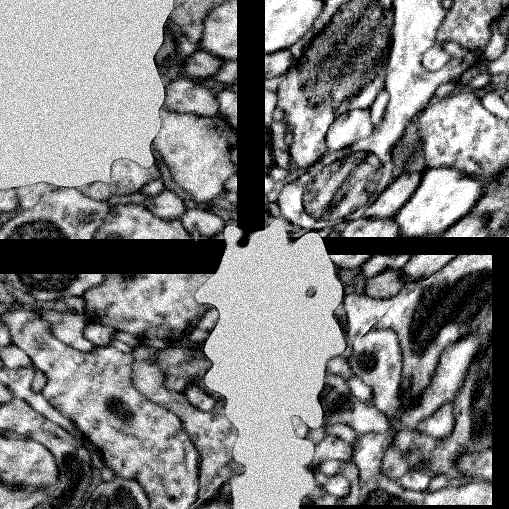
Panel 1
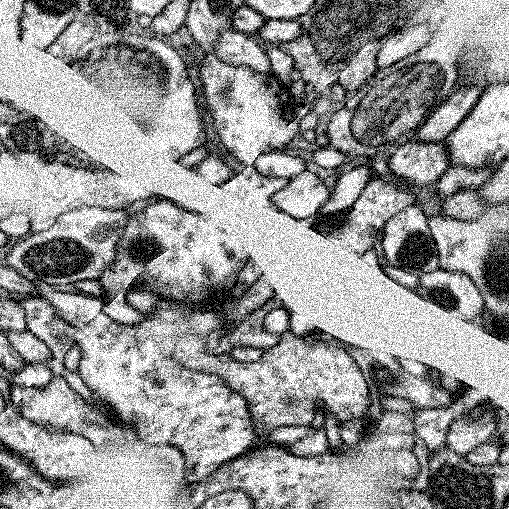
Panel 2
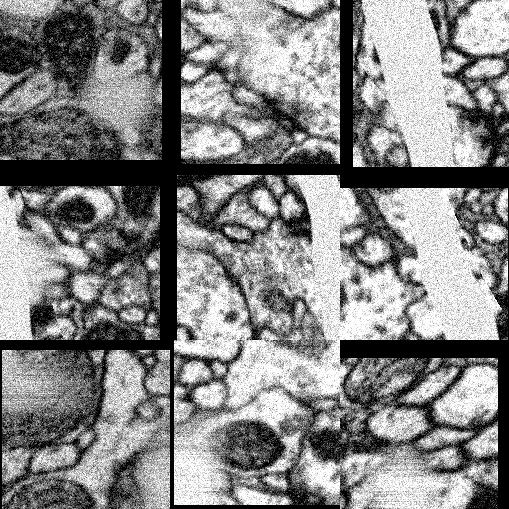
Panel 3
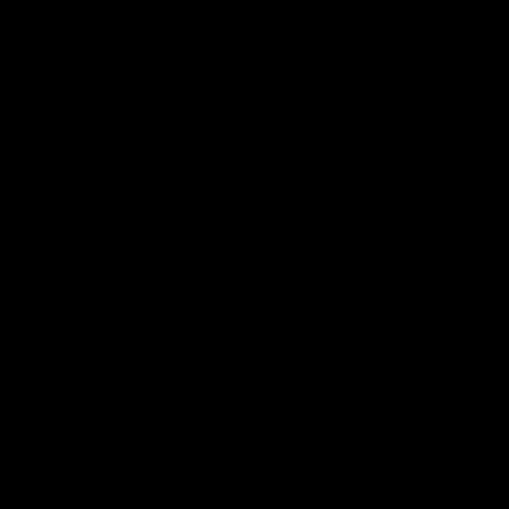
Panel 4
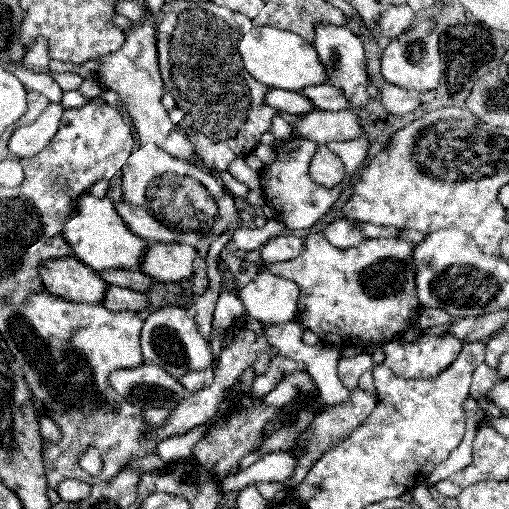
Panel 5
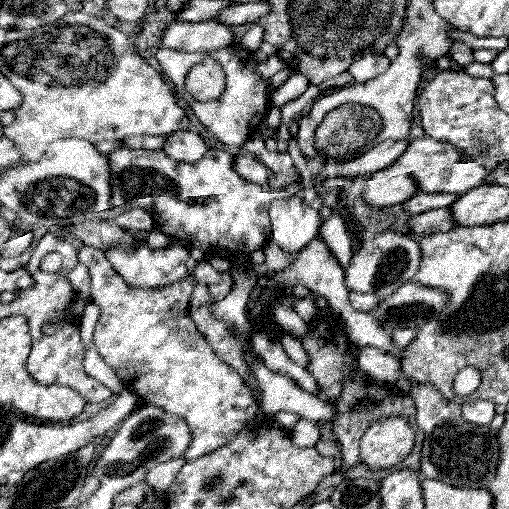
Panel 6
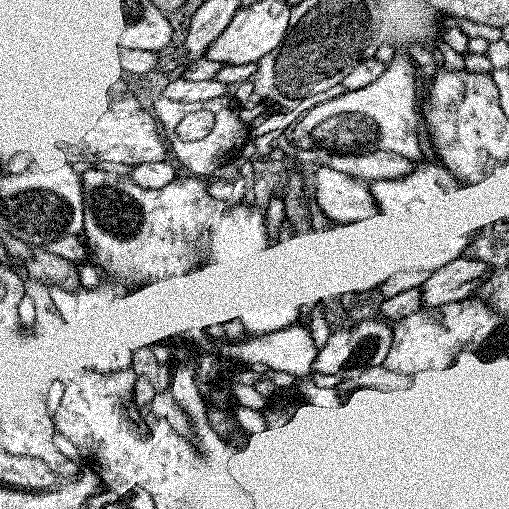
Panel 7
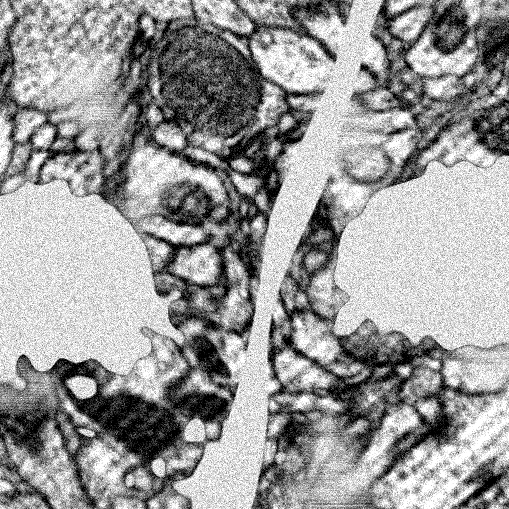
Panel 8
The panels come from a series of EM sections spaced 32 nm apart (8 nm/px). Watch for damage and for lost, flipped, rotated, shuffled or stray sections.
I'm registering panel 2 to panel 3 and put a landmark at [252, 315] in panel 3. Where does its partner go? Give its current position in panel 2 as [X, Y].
[254, 420]

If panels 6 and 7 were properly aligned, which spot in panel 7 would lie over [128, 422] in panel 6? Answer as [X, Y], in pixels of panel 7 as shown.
[94, 504]

